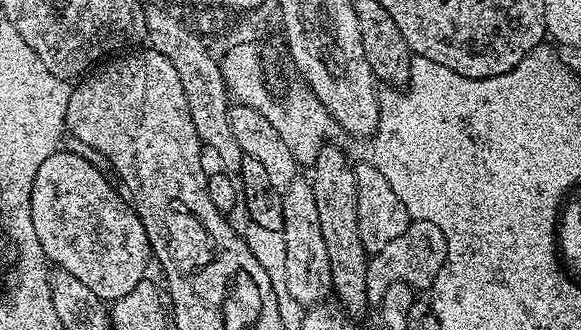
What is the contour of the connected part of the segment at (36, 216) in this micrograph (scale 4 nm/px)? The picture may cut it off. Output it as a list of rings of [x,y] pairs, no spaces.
[[[59,149],[47,157],[44,165],[36,172],[36,181],[32,185],[32,201],[28,204],[32,232],[37,235],[43,253],[55,268],[72,273],[72,277],[84,281],[96,297],[104,301],[113,301],[132,293],[140,281],[147,278],[146,271],[152,267],[152,252],[148,233],[134,212],[127,196],[117,186],[113,187],[102,176],[102,171],[94,163],[89,163],[82,155],[74,151]]]

